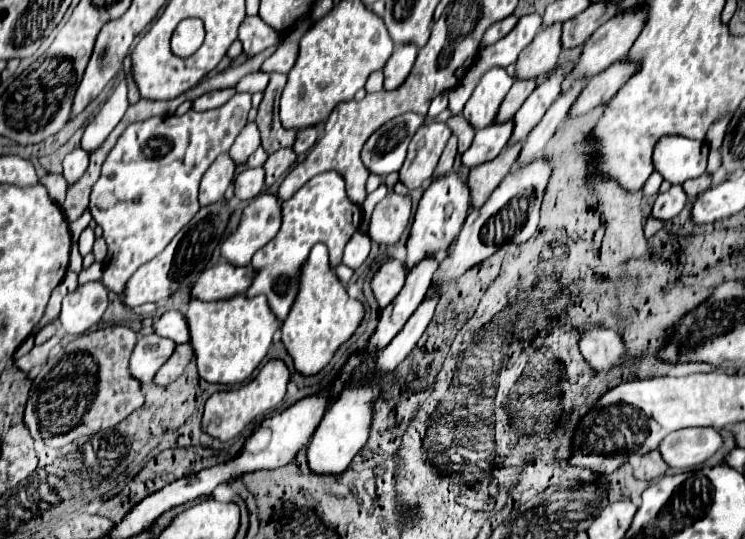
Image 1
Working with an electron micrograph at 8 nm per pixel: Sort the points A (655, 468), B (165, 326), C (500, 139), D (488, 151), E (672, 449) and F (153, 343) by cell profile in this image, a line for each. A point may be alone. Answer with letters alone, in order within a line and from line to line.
A
B
C D
E
F

